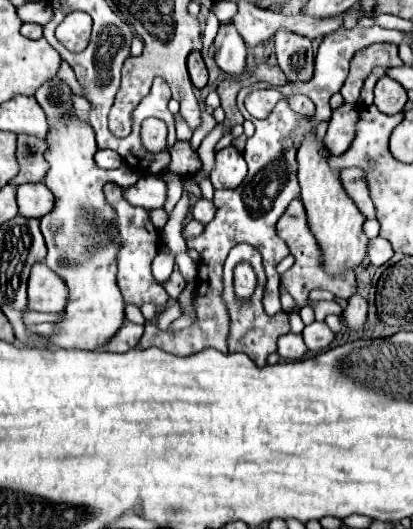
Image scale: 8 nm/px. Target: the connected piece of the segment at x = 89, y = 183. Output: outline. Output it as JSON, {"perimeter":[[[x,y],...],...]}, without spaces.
{"perimeter":[[[60,119],[60,123],[52,125],[48,131],[48,163],[50,169],[44,177],[46,187],[54,193],[56,203],[54,209],[40,219],[42,223],[42,235],[46,239],[48,255],[46,265],[64,277],[66,285],[70,287],[70,299],[66,305],[66,315],[58,325],[58,333],[50,335],[50,345],[62,347],[62,349],[98,349],[104,345],[124,321],[124,301],[120,299],[120,289],[116,287],[116,233],[114,233],[114,211],[108,207],[102,187],[106,181],[122,181],[122,187],[132,187],[140,175],[132,171],[128,165],[112,171],[104,171],[94,163],[94,153],[98,151],[94,141],[94,131],[88,121],[82,119]]]}

